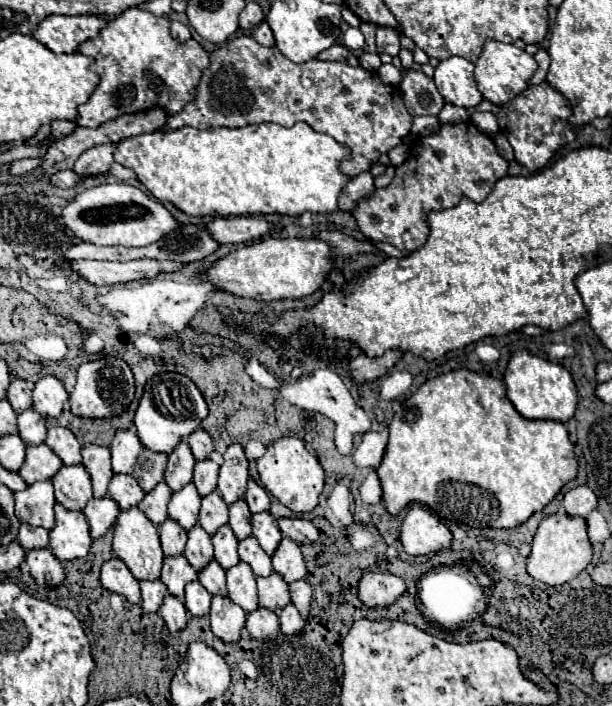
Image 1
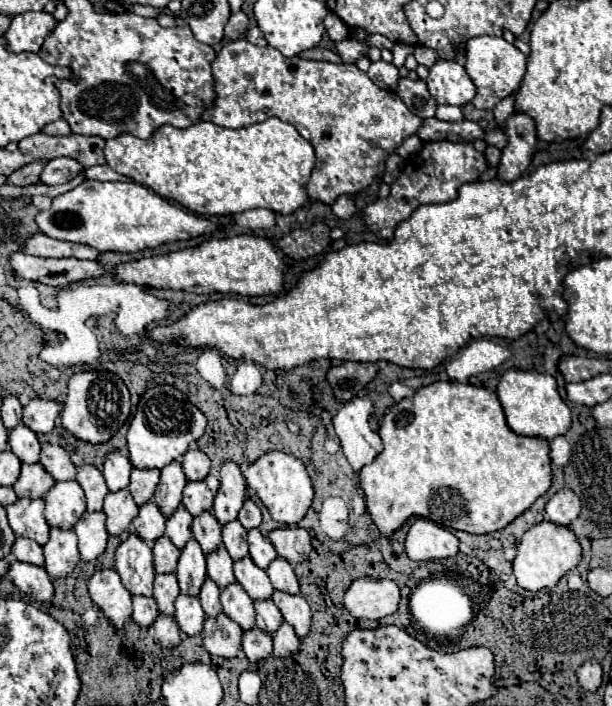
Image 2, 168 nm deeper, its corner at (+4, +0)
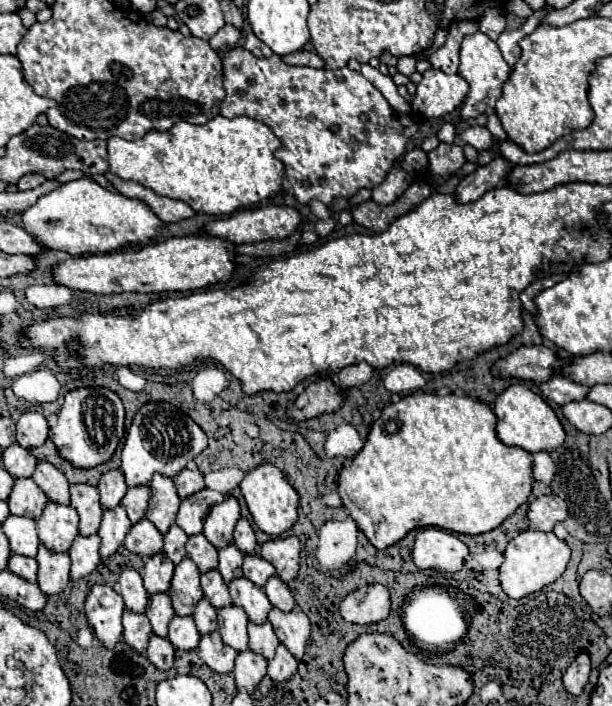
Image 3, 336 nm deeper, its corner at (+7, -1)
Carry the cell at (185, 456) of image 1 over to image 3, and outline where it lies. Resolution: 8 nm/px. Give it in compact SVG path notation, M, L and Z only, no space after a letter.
M155 474L149 488L151 488L151 498L149 498L149 510L145 518L151 520L161 534L165 534L177 518L181 500L177 496L173 480L165 474Z

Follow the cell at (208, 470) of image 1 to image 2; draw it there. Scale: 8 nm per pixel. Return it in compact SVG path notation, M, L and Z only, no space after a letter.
M212 473L206 479L202 479L202 481L186 483L182 505L194 517L204 513L204 511L212 511L212 501L214 501L214 497L218 493L218 487L220 487L220 481Z

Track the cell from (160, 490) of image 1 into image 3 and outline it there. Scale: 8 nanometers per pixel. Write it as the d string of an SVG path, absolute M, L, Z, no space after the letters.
M143 518L131 526L125 538L125 548L139 556L153 556L163 550L163 536L153 522Z

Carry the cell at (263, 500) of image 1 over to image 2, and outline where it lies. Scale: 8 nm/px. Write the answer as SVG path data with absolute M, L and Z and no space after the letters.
M250 497L244 501L244 507L240 509L238 521L242 523L242 527L244 527L246 531L256 529L256 527L262 523L262 513L260 513L260 509L254 505L254 501L252 501Z

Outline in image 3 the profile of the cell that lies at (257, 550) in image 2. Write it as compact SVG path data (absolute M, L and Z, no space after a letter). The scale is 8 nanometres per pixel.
M245 554L243 574L245 574L249 580L253 580L253 584L265 586L265 582L269 580L269 576L275 574L275 568L273 568L271 562L267 562L265 558L261 558L259 554Z

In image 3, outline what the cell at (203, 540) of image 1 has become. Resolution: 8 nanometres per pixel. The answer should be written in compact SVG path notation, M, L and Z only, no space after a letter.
M189 556L181 560L181 564L175 566L175 574L171 580L169 596L173 602L173 608L179 616L189 616L195 608L195 604L203 598L201 586L199 586L199 568L193 564Z

